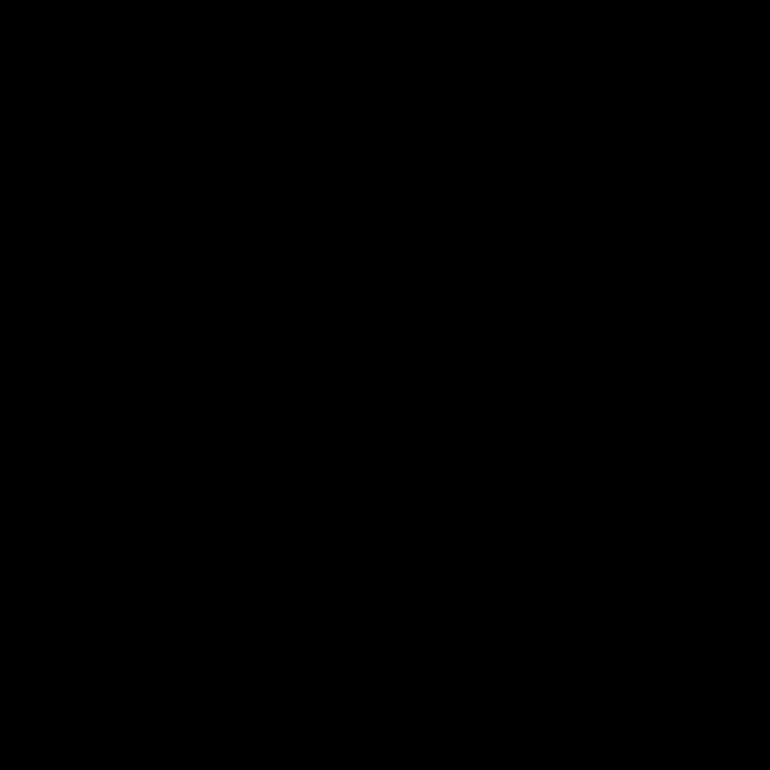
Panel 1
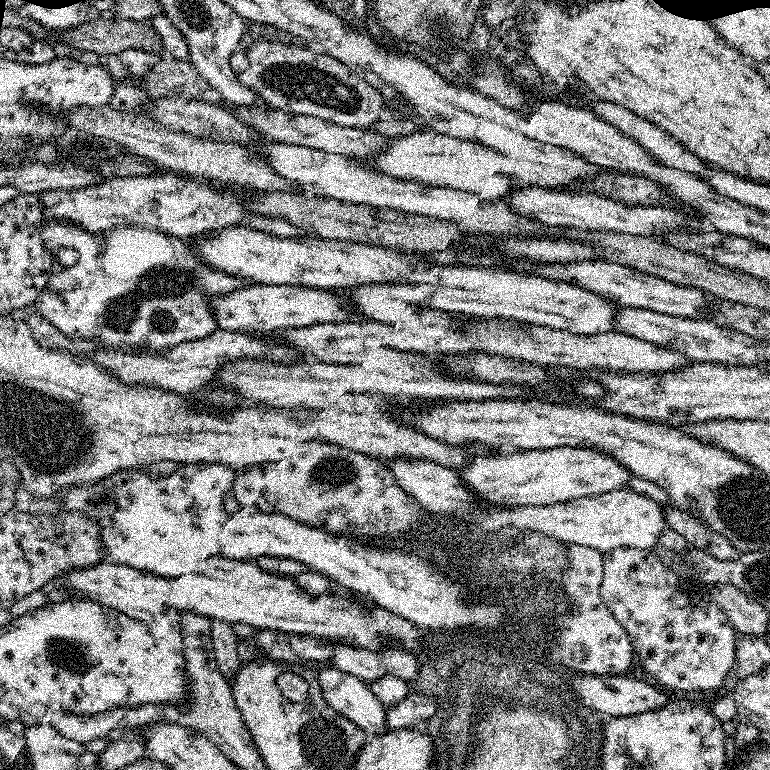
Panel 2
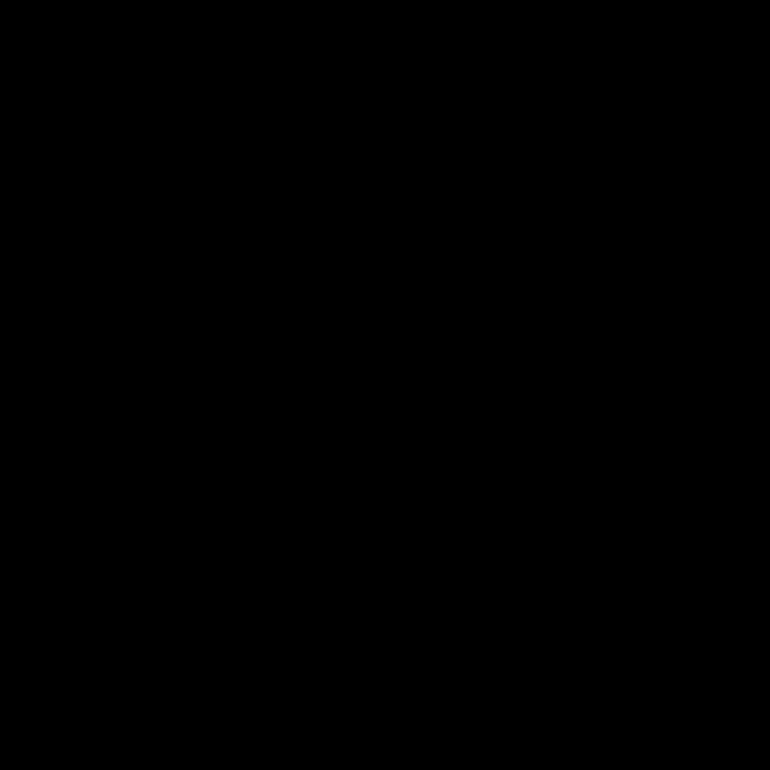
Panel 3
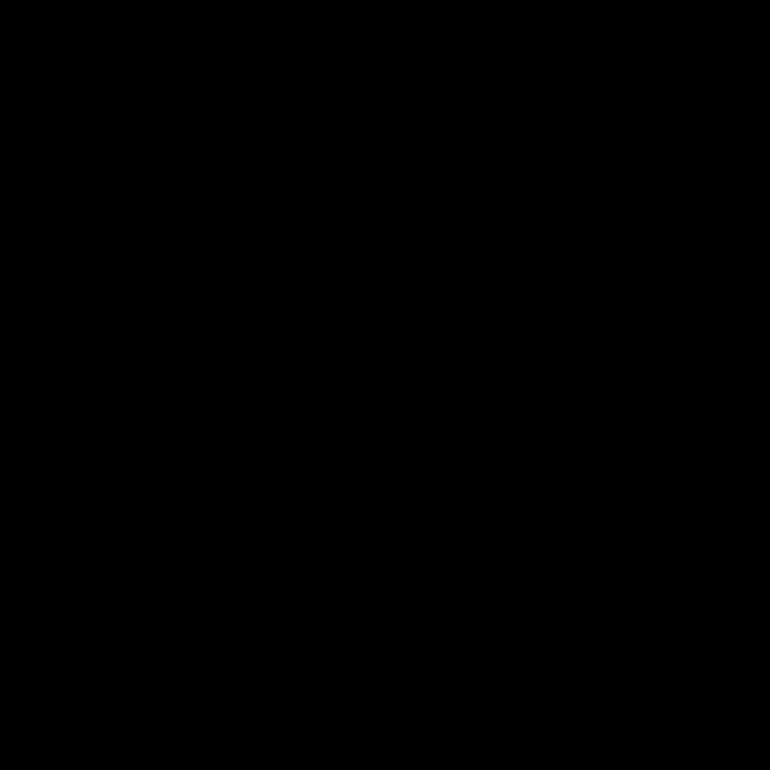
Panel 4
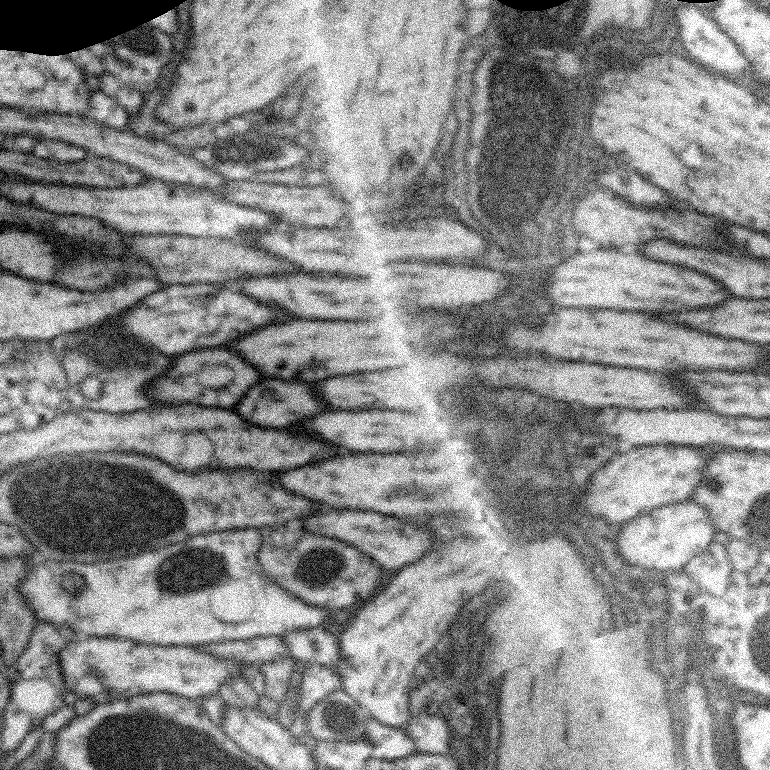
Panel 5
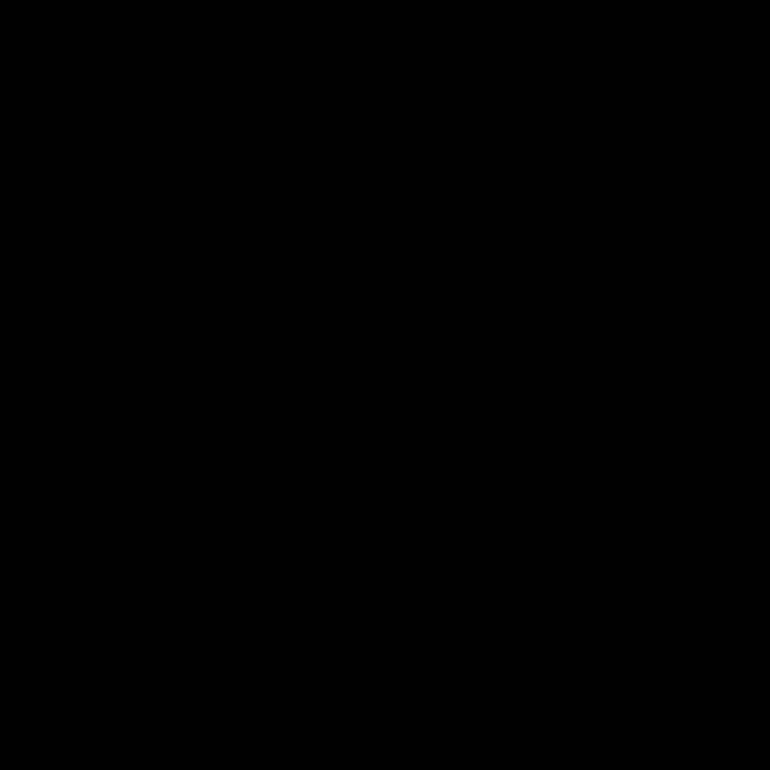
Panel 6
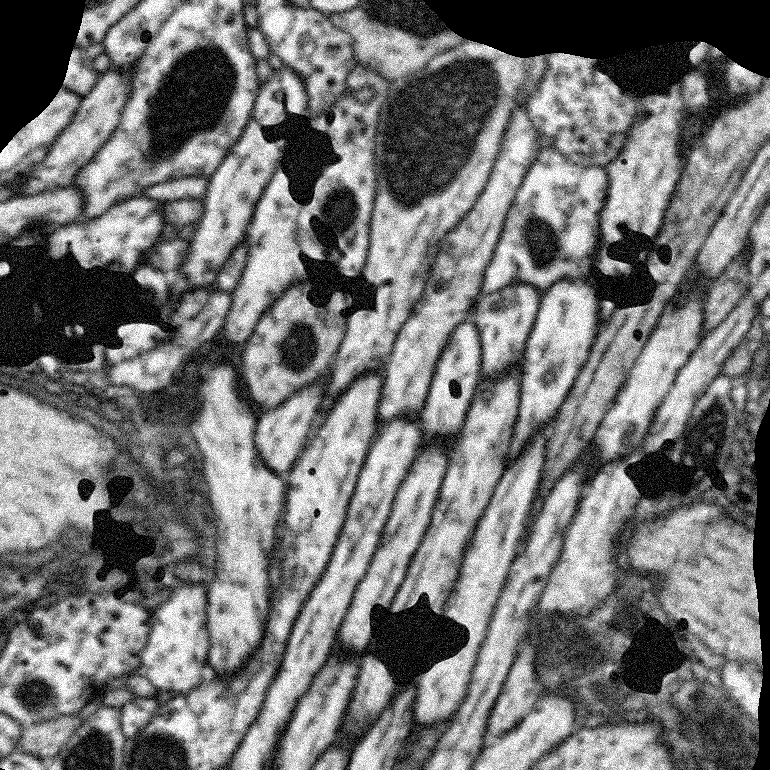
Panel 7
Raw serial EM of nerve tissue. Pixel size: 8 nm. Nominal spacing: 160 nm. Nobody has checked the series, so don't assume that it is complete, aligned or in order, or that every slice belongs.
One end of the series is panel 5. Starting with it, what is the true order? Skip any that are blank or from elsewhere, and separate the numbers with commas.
5, 7, 2

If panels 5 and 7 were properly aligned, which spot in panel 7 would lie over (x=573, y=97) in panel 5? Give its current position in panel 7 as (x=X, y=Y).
(x=619, y=737)

